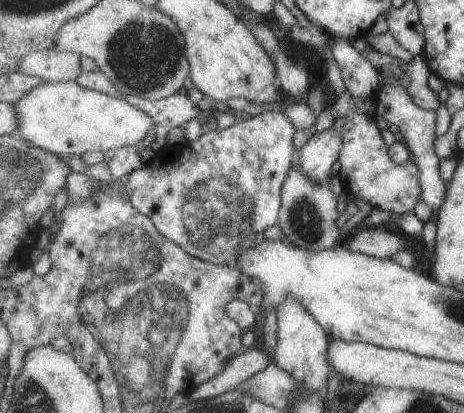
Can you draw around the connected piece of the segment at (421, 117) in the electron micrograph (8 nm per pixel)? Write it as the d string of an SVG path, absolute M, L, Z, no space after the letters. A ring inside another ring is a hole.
M382 75L383 85L372 102L372 111L383 125L392 127L401 132L405 137L405 143L413 154L413 160L420 168L421 186L423 189L422 201L433 210L440 210L447 200L447 181L441 176L441 159L435 152L435 140L437 140L437 111L421 108L415 104L411 94L407 93L402 79Z

